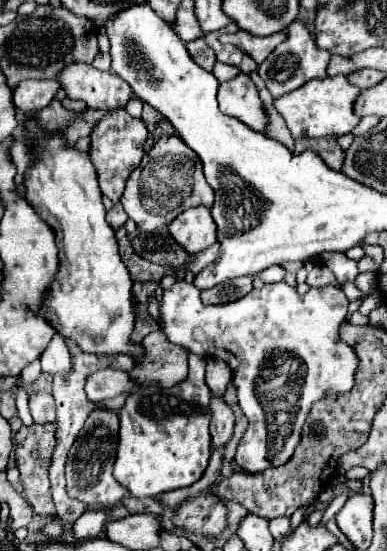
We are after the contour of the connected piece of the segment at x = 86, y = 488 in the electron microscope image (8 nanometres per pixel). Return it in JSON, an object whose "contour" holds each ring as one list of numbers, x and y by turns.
{"contour":[[92,410,82,432,72,444,66,460,66,490,68,496,86,504,88,510,114,508,126,494,126,490,114,480,112,464,118,448,118,414,108,410]]}

